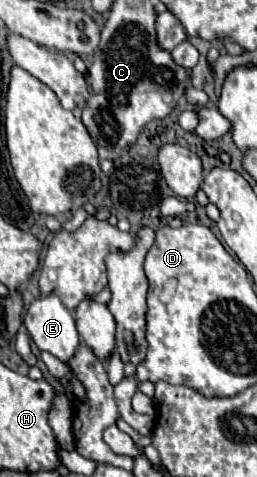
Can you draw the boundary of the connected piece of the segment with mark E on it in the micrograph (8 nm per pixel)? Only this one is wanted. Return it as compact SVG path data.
M56 294L38 296L28 306L22 324L40 350L48 350L64 362L72 358L80 344L74 314L60 302Z

